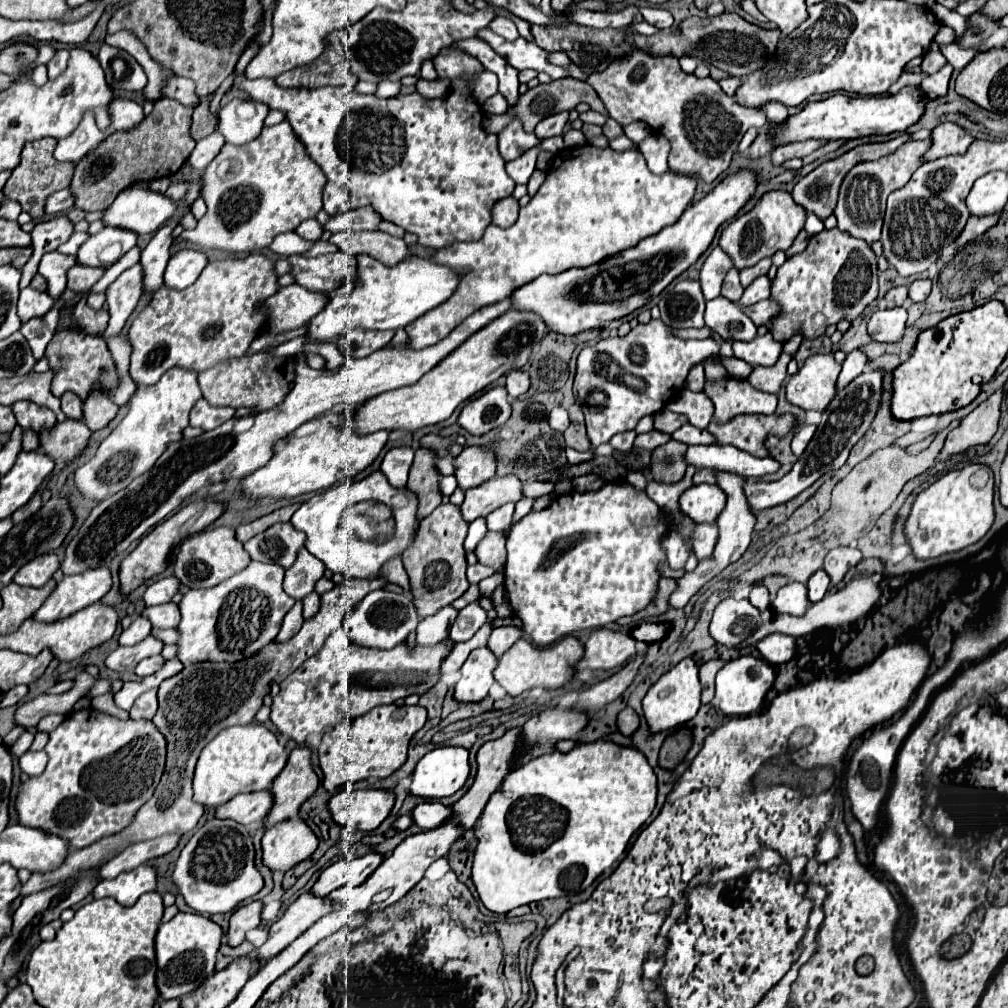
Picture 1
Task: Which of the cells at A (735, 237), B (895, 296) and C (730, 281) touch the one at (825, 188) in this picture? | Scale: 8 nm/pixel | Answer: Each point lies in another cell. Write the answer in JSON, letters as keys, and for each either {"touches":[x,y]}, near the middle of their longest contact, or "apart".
{"A":{"touches":[798,203]},"B":"apart","C":"apart"}

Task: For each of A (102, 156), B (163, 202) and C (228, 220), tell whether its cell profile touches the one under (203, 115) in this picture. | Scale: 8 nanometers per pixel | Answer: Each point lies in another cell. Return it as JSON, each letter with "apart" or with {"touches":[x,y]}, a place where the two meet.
{"A":{"touches":[190,125]},"B":"apart","C":"apart"}

